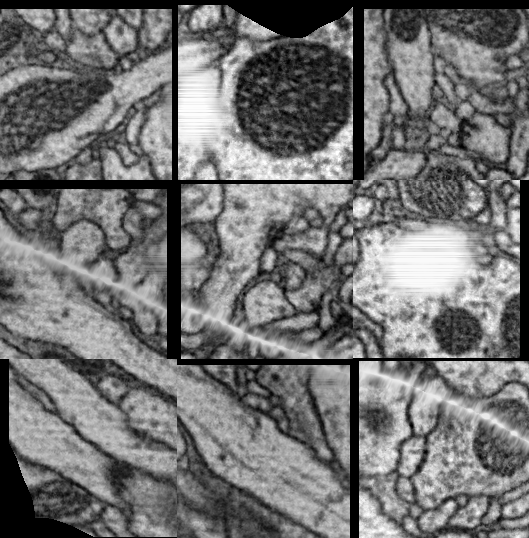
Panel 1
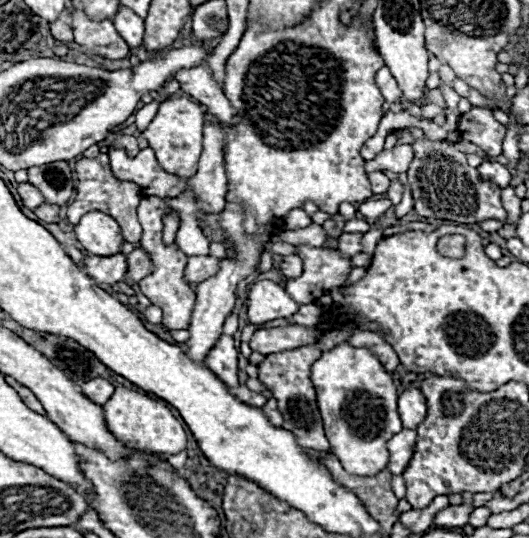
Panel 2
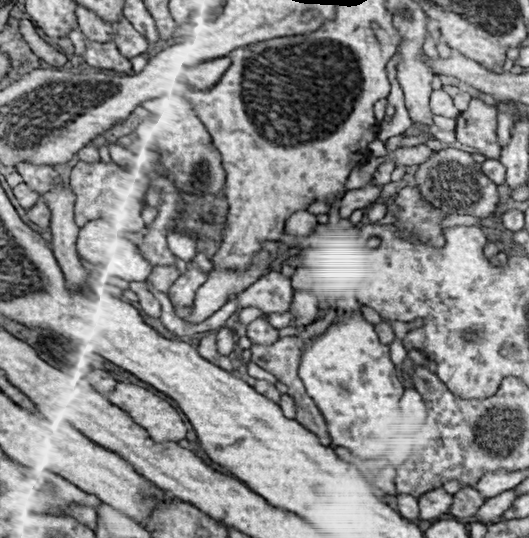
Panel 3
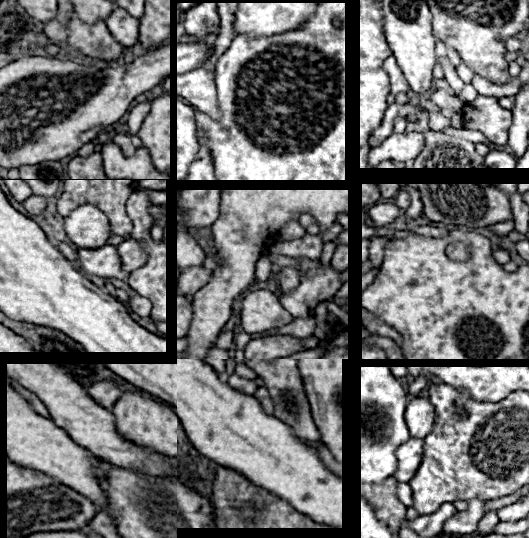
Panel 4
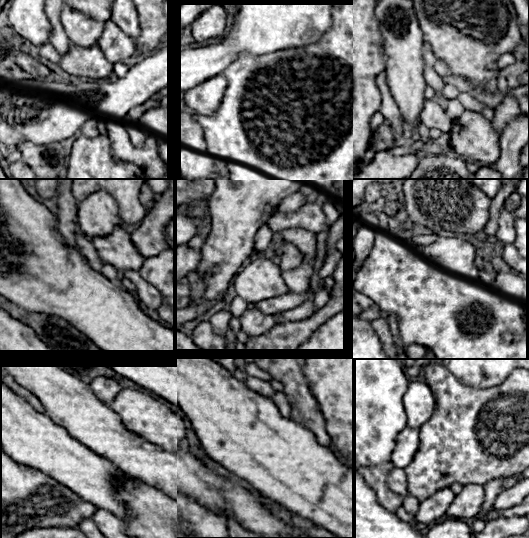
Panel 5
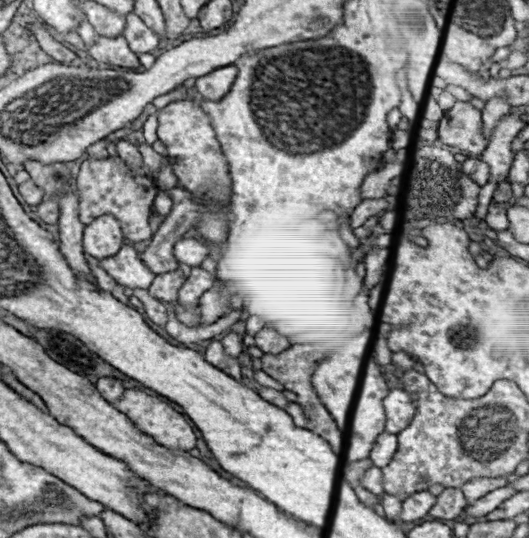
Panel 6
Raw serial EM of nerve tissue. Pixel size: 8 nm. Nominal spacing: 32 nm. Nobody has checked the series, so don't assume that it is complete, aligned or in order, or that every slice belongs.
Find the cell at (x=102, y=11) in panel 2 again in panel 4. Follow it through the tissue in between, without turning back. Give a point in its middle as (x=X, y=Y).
(x=91, y=8)

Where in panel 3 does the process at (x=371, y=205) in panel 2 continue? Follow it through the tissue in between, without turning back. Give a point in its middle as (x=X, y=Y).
(x=377, y=211)

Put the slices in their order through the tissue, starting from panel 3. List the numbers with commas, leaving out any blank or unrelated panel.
3, 6, 5, 1, 4, 2

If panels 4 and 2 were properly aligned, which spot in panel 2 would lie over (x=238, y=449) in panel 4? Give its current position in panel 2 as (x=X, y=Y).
(x=249, y=460)

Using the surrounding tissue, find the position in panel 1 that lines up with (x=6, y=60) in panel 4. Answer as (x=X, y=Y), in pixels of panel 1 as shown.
(x=4, y=67)

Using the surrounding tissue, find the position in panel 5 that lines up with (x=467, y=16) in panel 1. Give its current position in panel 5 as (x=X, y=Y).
(x=457, y=13)

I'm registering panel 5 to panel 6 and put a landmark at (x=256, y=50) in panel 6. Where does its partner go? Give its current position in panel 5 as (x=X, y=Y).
(x=248, y=59)

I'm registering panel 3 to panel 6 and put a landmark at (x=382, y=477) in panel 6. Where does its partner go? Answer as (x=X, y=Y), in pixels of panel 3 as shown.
(x=398, y=476)

